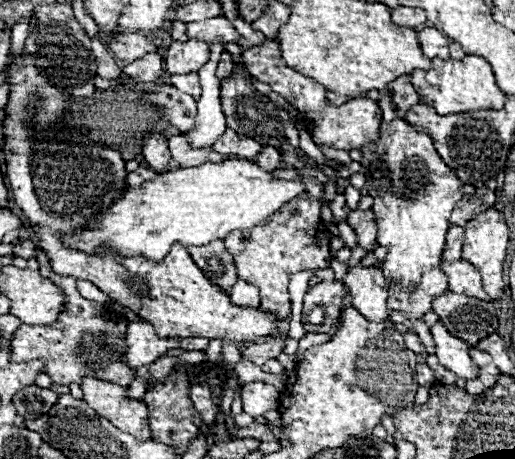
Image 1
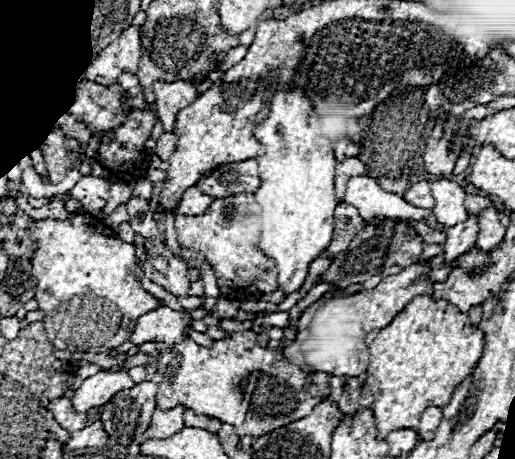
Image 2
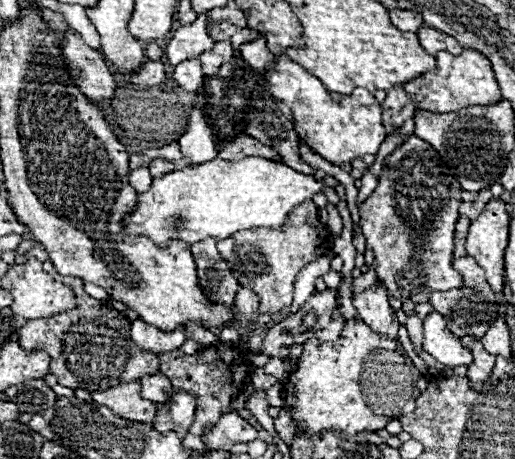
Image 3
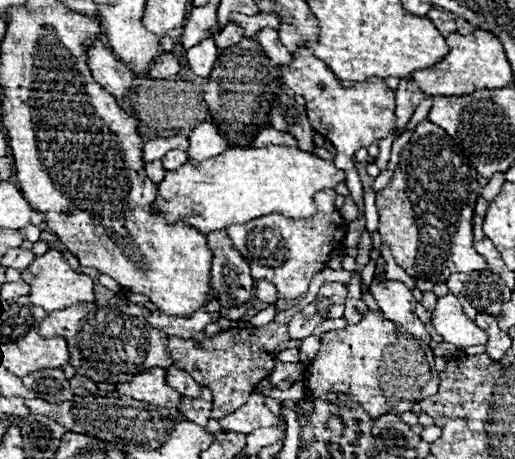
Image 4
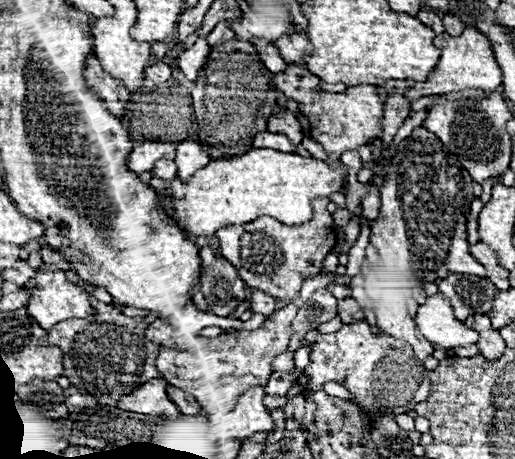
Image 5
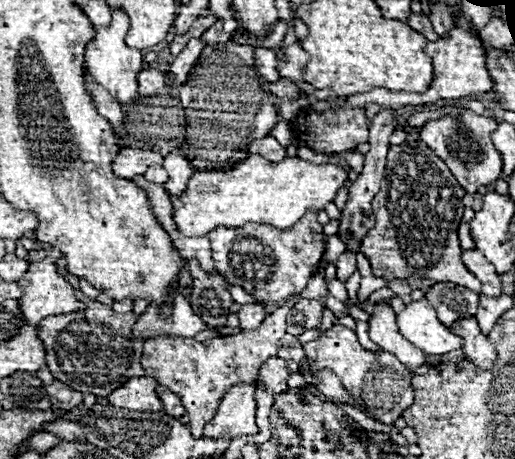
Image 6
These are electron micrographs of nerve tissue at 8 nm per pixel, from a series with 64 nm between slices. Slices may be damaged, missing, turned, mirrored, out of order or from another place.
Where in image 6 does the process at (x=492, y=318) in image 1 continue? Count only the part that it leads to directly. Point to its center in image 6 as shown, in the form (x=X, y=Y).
(x=452, y=301)

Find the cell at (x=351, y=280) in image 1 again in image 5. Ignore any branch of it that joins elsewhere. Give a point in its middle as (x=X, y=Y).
(x=391, y=314)

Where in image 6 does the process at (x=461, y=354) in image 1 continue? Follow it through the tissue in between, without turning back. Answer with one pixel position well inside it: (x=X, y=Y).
(x=419, y=322)

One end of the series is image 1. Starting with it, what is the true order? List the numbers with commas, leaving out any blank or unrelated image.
1, 2, 3, 4, 5, 6

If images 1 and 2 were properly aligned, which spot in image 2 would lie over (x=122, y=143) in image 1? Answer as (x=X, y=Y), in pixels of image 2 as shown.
(x=372, y=117)

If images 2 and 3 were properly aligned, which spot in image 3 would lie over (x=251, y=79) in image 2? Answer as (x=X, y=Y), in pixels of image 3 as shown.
(x=112, y=270)

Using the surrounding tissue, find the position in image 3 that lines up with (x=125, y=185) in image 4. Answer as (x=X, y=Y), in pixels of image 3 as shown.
(x=111, y=194)

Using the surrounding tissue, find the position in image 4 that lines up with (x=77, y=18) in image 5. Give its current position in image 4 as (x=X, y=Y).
(x=87, y=10)

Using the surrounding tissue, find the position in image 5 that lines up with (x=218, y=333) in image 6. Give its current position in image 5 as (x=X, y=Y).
(x=230, y=327)

